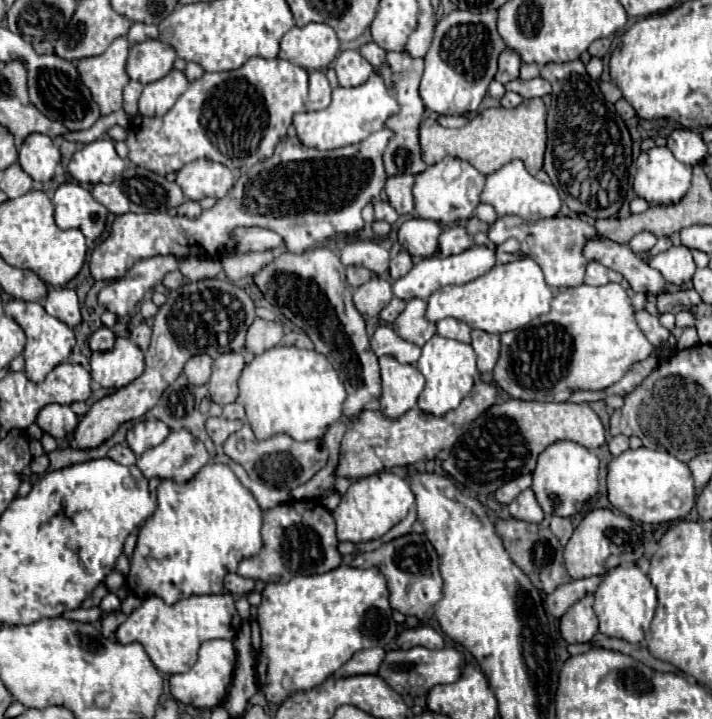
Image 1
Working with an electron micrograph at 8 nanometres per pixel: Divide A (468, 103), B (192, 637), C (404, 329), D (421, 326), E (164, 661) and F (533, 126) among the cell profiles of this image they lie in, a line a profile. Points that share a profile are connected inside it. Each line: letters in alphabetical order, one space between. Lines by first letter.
A
B E
C D
F

